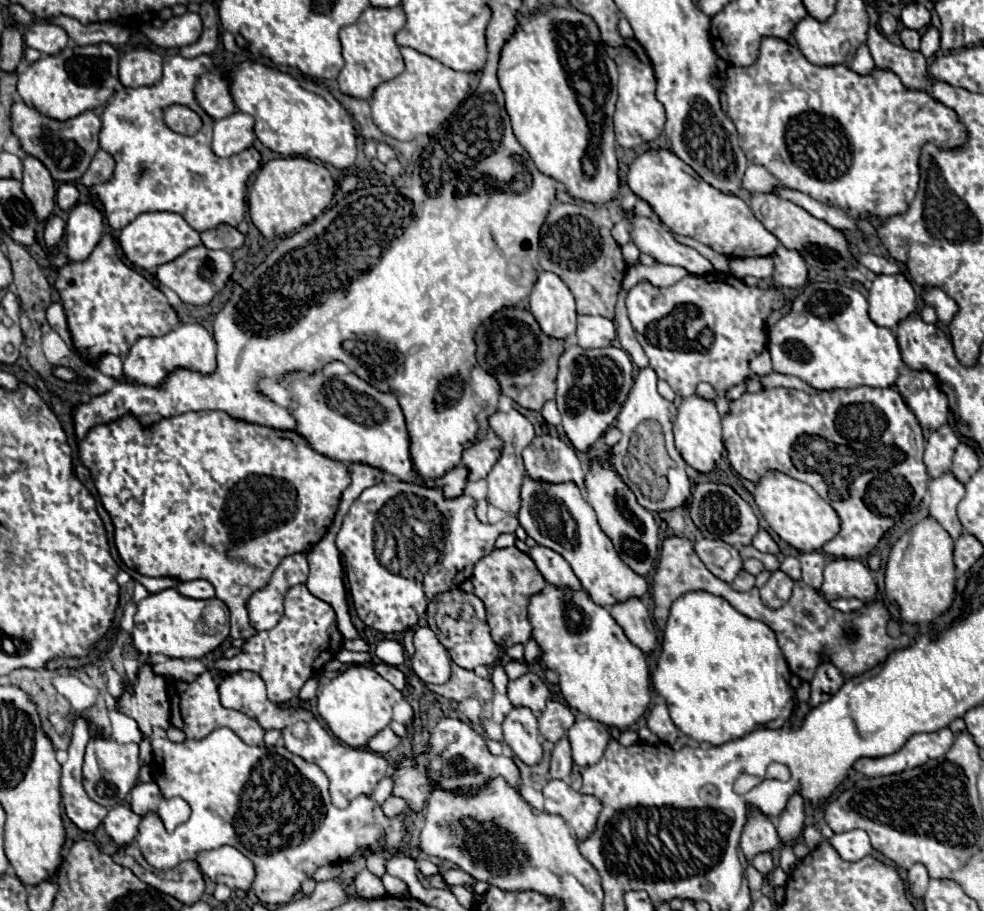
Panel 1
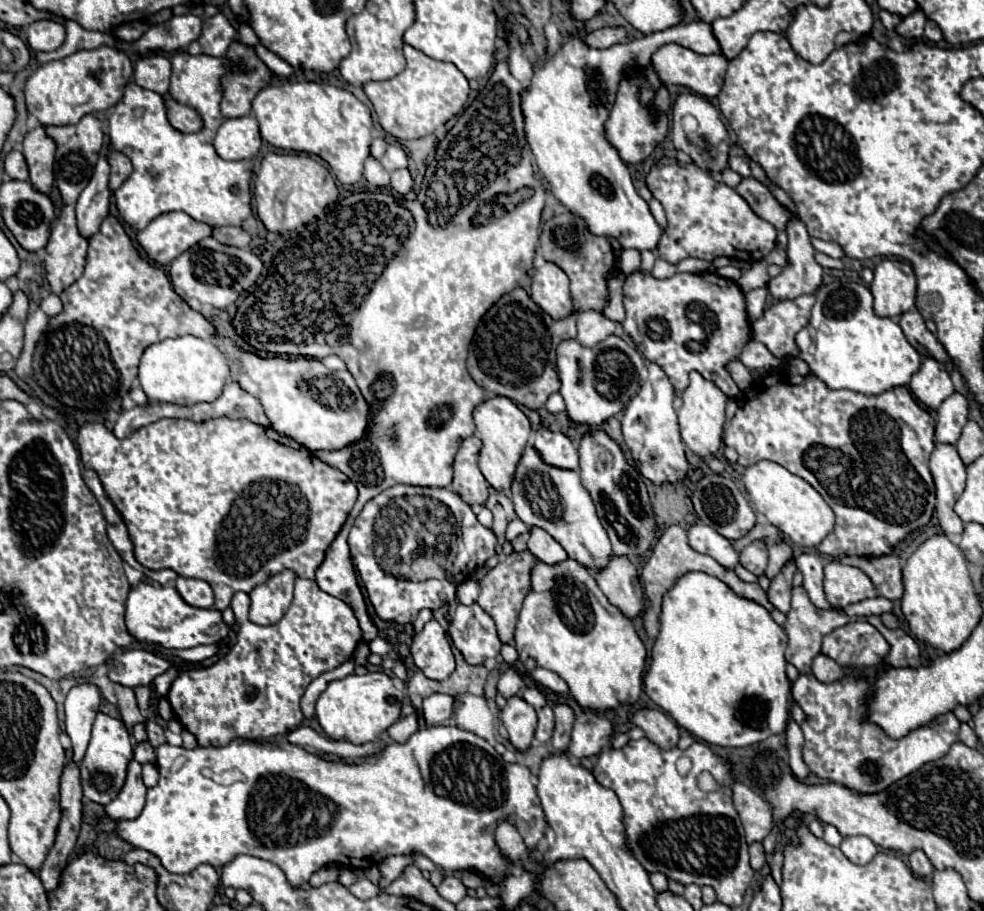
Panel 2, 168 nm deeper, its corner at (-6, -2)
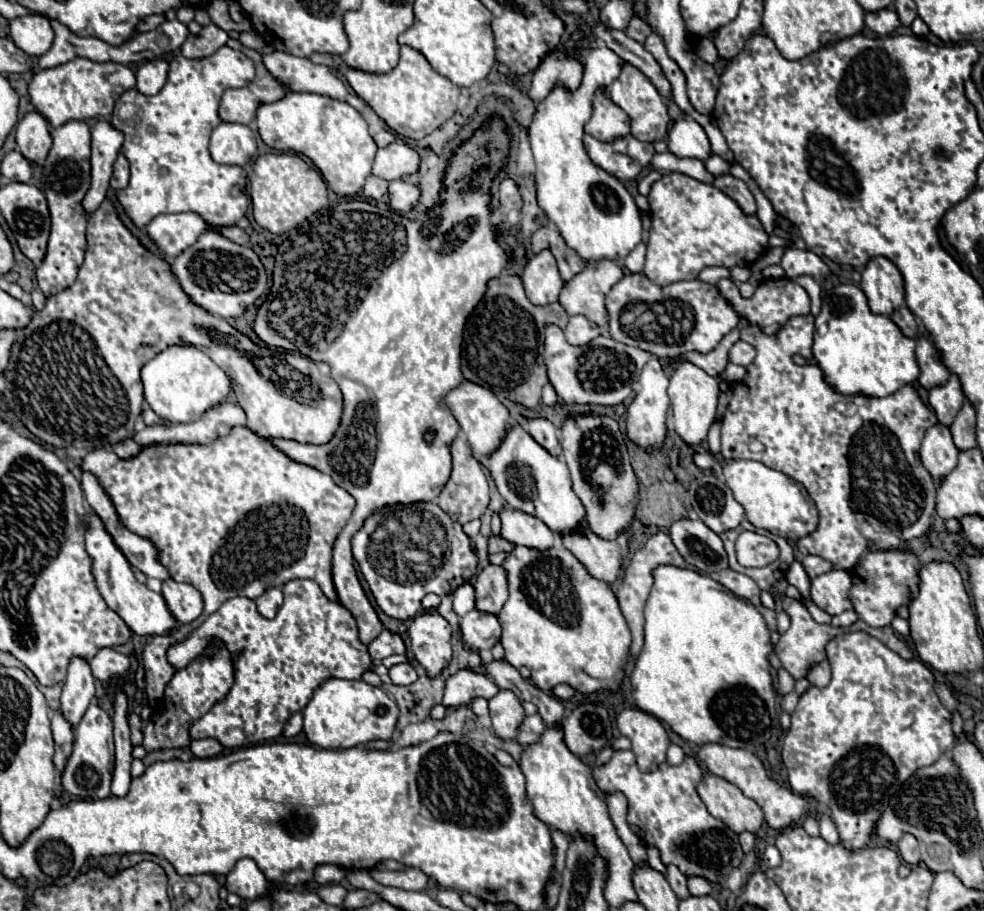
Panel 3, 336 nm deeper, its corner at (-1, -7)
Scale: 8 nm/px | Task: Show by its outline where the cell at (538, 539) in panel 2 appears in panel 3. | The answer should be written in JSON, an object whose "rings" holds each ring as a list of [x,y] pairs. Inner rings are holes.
{"rings":[[[503,509],[501,511],[501,537],[515,545],[525,545],[529,549],[547,551],[553,547],[555,535],[549,531],[545,523],[531,515],[523,515],[521,511]]]}

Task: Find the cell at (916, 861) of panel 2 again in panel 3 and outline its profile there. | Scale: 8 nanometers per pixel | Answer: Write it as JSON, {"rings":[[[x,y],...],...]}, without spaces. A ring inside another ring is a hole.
{"rings":[[[905,835],[899,843],[899,855],[903,857],[903,861],[911,867],[919,865],[921,863],[921,857],[919,857],[919,843],[913,835]]]}

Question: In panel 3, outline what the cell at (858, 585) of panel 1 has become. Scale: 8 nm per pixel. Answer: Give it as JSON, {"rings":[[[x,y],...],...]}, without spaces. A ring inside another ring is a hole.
{"rings":[[[833,569],[811,581],[811,599],[829,615],[839,615],[853,609],[853,601],[849,599],[851,587],[851,575],[843,569]]]}

